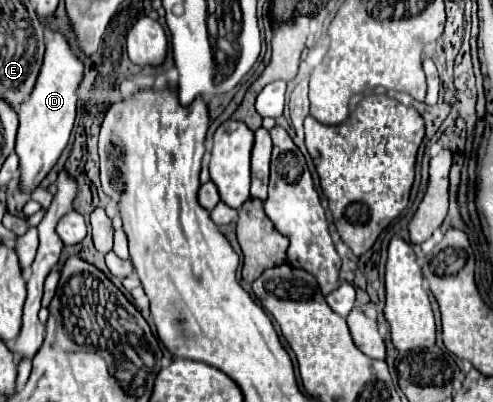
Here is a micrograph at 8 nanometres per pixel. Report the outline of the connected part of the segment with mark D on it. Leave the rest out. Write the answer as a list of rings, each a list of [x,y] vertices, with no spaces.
[[[52,33],[52,37],[46,41],[44,65],[40,69],[30,101],[22,103],[20,107],[20,127],[16,137],[16,155],[20,159],[18,189],[22,195],[26,195],[26,199],[30,199],[32,191],[54,169],[68,145],[76,119],[76,89],[82,81],[82,69],[84,65],[68,41],[60,33]]]

